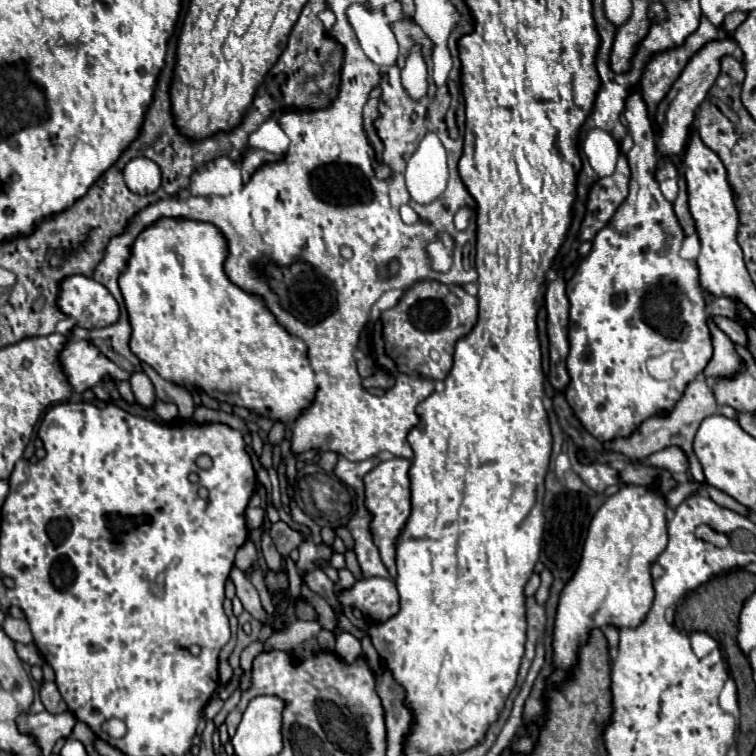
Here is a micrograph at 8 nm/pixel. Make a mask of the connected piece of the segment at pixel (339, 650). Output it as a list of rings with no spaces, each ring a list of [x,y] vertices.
[[[340,632],[336,636],[336,654],[344,662],[354,662],[362,654],[360,640],[354,634],[350,634],[350,632]]]

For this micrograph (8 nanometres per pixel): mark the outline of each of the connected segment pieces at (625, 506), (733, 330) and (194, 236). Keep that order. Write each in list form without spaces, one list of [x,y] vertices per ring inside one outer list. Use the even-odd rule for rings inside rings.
[[[660,478],[652,486],[624,484],[594,514],[584,542],[584,552],[572,584],[560,596],[554,626],[554,664],[556,670],[548,684],[554,686],[564,678],[568,668],[576,664],[576,644],[584,640],[584,632],[596,624],[602,628],[614,624],[618,628],[634,628],[644,620],[654,600],[650,566],[668,544],[666,532],[666,498],[660,492]]]
[[[712,316],[712,320],[732,342],[738,342],[740,346],[744,346],[744,330],[734,320],[728,320],[724,316]]]
[[[158,218],[156,222],[148,224],[138,238],[134,240],[134,244],[130,246],[130,258],[126,262],[126,268],[122,270],[120,278],[118,278],[118,286],[120,292],[124,296],[124,304],[126,304],[126,312],[128,312],[128,320],[132,326],[132,336],[130,336],[130,350],[146,364],[152,364],[152,368],[156,368],[156,372],[160,372],[160,376],[168,376],[168,380],[176,380],[176,384],[184,384],[184,386],[198,386],[204,392],[232,392],[238,394],[242,404],[250,410],[256,410],[260,416],[270,416],[274,420],[280,422],[294,422],[296,416],[312,402],[312,396],[316,392],[316,376],[312,372],[312,368],[308,366],[308,358],[306,358],[306,344],[298,338],[292,336],[278,320],[276,316],[268,310],[266,300],[262,296],[256,294],[248,294],[242,288],[238,288],[226,274],[224,270],[224,262],[228,258],[228,240],[226,236],[208,222],[198,222],[198,220],[188,220],[188,218]]]

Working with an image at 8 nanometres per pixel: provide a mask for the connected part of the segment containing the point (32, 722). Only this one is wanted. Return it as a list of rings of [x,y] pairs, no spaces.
[[[40,712],[40,714],[20,714],[16,718],[20,728],[28,728],[38,738],[38,744],[42,752],[52,752],[52,746],[60,738],[70,738],[76,718],[70,712],[62,714],[50,714],[50,712]]]

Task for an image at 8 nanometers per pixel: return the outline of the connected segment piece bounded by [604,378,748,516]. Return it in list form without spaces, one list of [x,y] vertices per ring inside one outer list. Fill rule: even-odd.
[[[696,378],[696,380],[692,380],[692,382],[686,386],[682,398],[676,402],[676,406],[672,408],[672,412],[668,412],[666,416],[652,416],[652,418],[644,420],[630,436],[620,436],[620,438],[614,438],[614,440],[604,442],[604,450],[606,450],[606,452],[620,452],[620,454],[624,454],[626,458],[644,460],[644,458],[648,458],[648,456],[654,454],[654,452],[660,452],[660,450],[670,448],[670,446],[678,446],[678,448],[688,456],[688,464],[690,464],[690,472],[692,472],[694,480],[708,492],[708,496],[710,496],[716,504],[720,504],[720,506],[724,506],[724,508],[730,508],[730,510],[734,510],[734,512],[738,512],[738,514],[748,516],[748,510],[746,510],[742,504],[738,504],[734,498],[730,498],[728,494],[724,494],[722,490],[718,490],[718,488],[714,488],[714,486],[710,486],[710,484],[706,482],[704,472],[702,472],[702,468],[700,468],[700,462],[696,460],[696,454],[694,454],[694,450],[692,450],[692,440],[694,440],[694,434],[696,434],[696,428],[700,426],[700,420],[716,414],[716,410],[718,410],[718,404],[716,404],[716,396],[714,396],[712,388],[706,384],[704,378]]]

